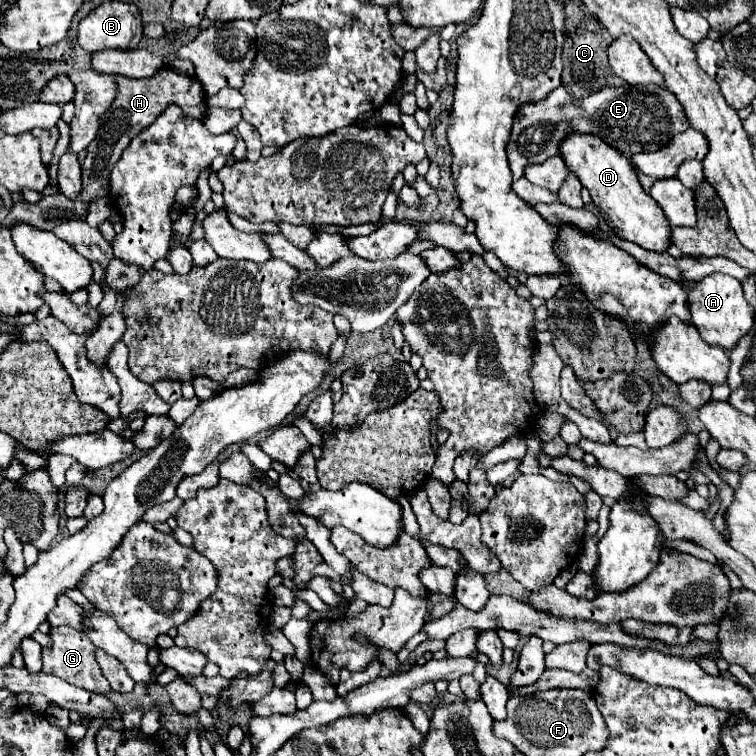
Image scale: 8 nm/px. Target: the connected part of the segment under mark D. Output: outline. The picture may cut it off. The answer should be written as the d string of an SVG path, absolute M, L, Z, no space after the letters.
M569 135L569 139L561 143L561 155L569 171L573 171L581 185L589 189L595 207L615 235L651 251L665 251L671 245L669 223L665 223L665 215L661 215L653 197L643 191L629 157L595 135Z

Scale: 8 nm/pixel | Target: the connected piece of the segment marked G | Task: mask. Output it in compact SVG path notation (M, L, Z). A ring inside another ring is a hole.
M53 627L49 635L53 639L53 645L43 647L43 669L41 669L43 673L57 675L67 683L73 683L97 695L109 695L113 691L109 681L101 673L101 667L95 659L95 647L93 643L89 643L89 637L85 635L85 631L73 631L69 627Z

